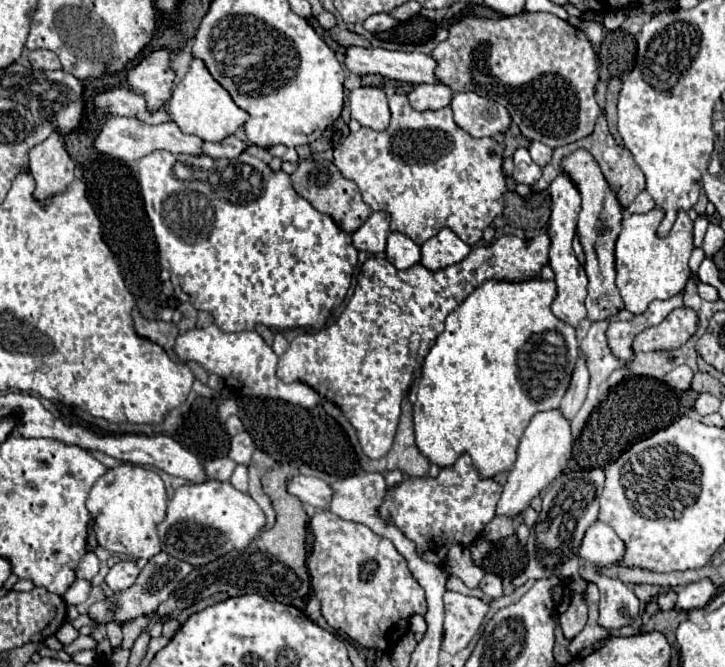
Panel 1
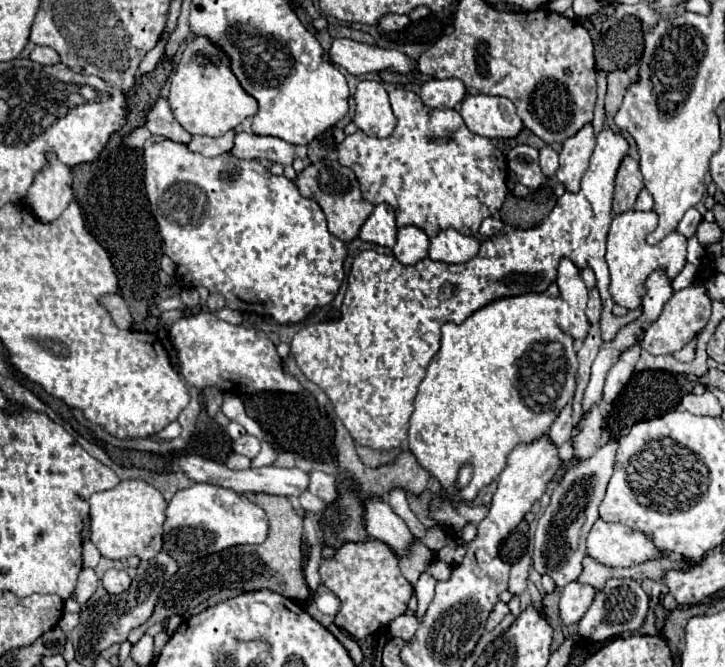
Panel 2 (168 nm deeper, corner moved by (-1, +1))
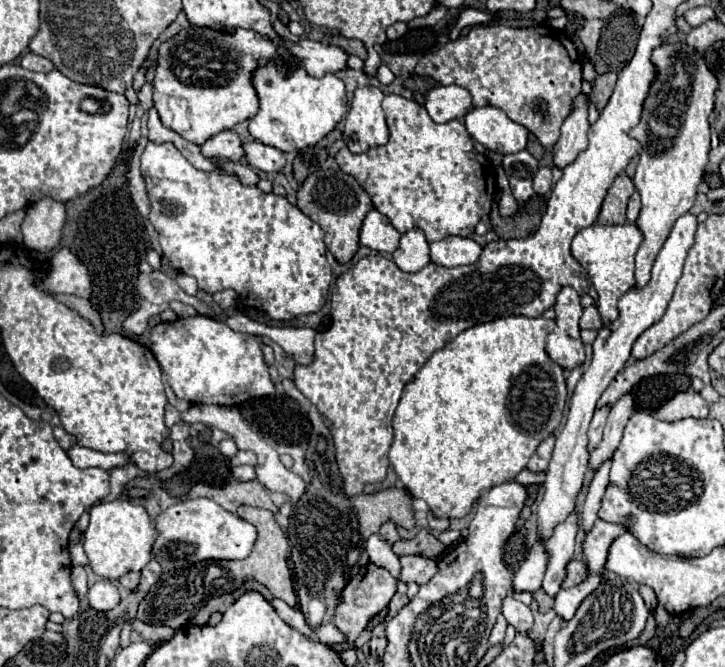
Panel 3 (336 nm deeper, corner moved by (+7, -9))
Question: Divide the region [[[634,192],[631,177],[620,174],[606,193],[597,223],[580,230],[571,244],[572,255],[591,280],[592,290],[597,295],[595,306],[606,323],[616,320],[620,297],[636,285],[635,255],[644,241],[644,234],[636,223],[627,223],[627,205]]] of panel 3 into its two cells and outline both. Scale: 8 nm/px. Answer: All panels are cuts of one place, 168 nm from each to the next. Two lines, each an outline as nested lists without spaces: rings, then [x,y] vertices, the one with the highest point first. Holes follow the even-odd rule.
[[[626,173],[620,174],[606,193],[597,223],[601,225],[627,223],[627,205],[634,192],[631,177]]]
[[[636,223],[593,224],[580,230],[572,240],[571,252],[580,262],[587,277],[591,280],[592,290],[597,295],[595,306],[600,317],[608,323],[619,316],[618,301],[623,294],[636,285],[635,255],[644,241],[644,234]]]

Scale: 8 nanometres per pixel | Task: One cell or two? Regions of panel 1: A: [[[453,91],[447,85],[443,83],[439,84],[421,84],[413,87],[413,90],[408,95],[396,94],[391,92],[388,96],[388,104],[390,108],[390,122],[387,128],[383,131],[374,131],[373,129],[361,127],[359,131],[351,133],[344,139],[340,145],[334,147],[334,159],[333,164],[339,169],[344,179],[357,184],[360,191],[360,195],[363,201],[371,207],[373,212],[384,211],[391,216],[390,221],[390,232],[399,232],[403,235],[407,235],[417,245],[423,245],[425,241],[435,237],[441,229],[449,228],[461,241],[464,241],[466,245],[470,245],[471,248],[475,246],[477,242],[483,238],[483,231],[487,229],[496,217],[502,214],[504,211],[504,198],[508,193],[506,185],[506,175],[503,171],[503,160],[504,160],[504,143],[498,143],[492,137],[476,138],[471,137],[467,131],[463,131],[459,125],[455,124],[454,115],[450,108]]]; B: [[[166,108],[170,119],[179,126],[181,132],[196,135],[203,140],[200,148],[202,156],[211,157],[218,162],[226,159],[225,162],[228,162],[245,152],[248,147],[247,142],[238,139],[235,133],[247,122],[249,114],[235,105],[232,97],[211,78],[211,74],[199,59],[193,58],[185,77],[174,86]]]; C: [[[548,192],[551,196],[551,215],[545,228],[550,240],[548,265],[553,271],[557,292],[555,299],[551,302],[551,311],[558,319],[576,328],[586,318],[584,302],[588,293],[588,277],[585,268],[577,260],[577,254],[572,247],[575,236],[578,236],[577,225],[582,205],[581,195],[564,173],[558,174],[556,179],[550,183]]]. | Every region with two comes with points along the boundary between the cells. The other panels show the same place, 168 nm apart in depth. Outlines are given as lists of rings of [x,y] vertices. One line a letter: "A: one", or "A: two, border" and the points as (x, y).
A: two, border (407, 95), (408, 103), (416, 110), (449, 106)
B: two, border (234, 134), (230, 134), (218, 142), (203, 142)
C: one

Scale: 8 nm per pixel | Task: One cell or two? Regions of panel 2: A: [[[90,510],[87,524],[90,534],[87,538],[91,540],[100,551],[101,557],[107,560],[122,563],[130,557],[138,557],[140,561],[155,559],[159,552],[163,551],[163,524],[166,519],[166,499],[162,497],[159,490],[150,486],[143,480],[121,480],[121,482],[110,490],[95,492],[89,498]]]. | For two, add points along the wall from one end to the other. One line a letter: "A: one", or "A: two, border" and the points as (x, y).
A: one

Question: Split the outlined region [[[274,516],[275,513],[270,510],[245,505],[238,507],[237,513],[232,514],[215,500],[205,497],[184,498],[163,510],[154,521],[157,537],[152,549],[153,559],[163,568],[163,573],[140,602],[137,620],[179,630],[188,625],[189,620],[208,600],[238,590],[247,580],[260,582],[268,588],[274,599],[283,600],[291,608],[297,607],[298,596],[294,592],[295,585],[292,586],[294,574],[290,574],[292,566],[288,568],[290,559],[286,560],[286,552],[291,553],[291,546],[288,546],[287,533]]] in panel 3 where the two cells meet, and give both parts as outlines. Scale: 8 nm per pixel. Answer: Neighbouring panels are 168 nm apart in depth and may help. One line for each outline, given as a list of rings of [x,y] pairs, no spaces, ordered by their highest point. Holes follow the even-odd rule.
[[[189,497],[169,506],[155,518],[157,530],[152,555],[163,571],[176,571],[203,561],[238,560],[249,556],[258,537],[253,524],[205,497]]]
[[[242,505],[237,508],[237,516],[253,524],[258,531],[252,553],[243,559],[203,561],[176,571],[163,571],[160,579],[152,585],[148,595],[140,602],[137,620],[179,630],[188,625],[189,620],[208,600],[238,590],[247,580],[260,582],[268,588],[274,599],[283,600],[291,608],[297,607],[298,596],[294,592],[295,585],[292,586],[294,574],[290,574],[292,566],[288,568],[291,565],[290,559],[286,560],[286,552],[291,553],[291,546],[288,546],[287,533],[278,525],[275,513]]]

